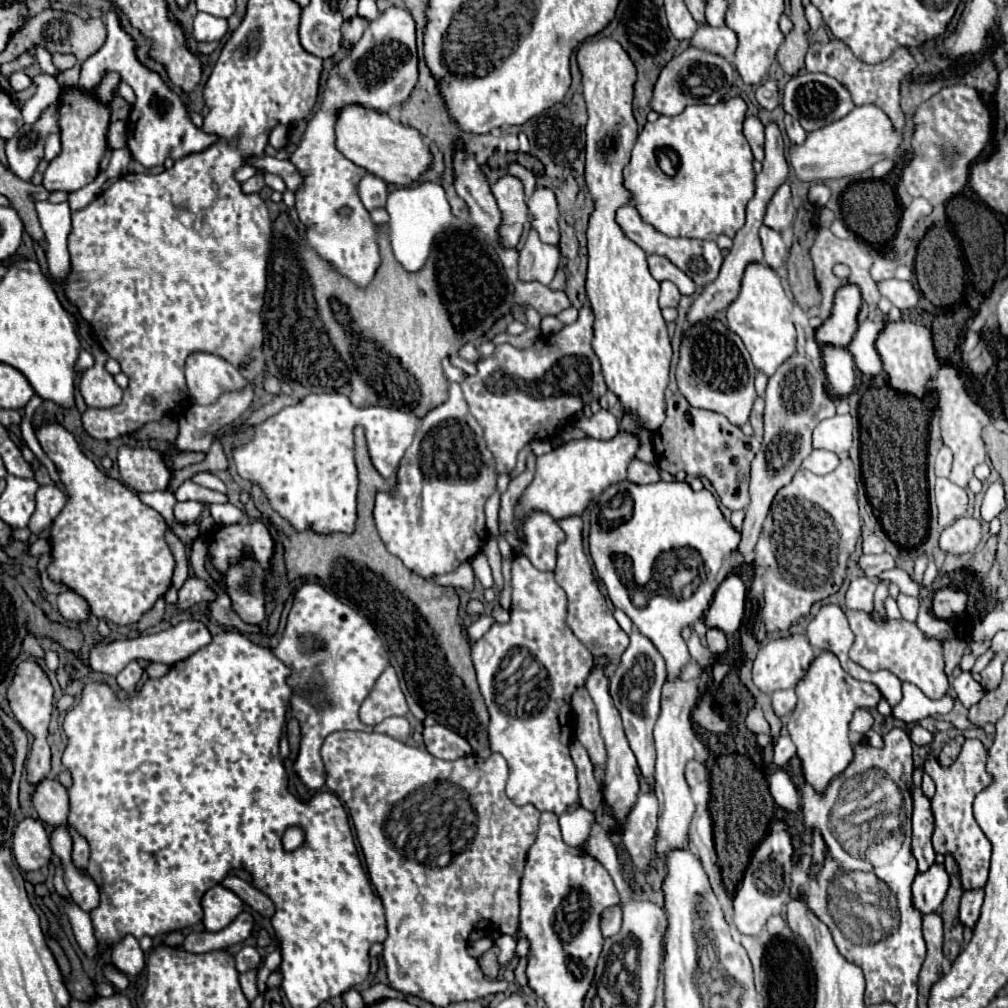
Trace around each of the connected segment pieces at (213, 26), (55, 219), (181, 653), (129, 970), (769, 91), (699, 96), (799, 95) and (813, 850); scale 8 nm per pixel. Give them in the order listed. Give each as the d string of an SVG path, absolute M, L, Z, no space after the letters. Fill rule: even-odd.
M199 12L193 22L193 36L199 42L211 42L211 40L221 40L223 34L227 32L227 20L225 18L213 18L211 14Z
M37 202L35 204L41 228L47 238L47 262L49 272L57 280L65 280L71 266L69 266L69 252L67 252L67 236L71 232L71 210L69 202L53 204L53 202Z
M191 620L191 622L181 622L177 626L171 626L169 630L159 634L139 634L137 638L123 638L123 640L101 640L91 648L89 666L93 672L101 672L107 676L117 676L129 662L139 658L173 666L175 662L189 658L193 652L207 646L209 642L211 642L209 630L201 622Z
M125 936L121 942L111 946L111 962L125 974L139 974L145 966L143 950L135 936Z
M771 72L771 78L757 88L755 96L757 96L757 102L759 102L763 108L767 108L767 110L773 110L773 108L779 104L779 88L777 88L775 72Z
M689 46L661 70L659 80L655 84L651 108L659 114L673 116L681 114L683 108L689 104L717 104L733 86L735 76L735 68L719 54L709 54L705 50Z
M799 72L797 76L793 76L785 84L781 104L783 104L783 110L803 126L805 132L813 132L813 130L819 130L821 126L829 126L841 120L845 114L849 114L855 108L851 94L845 90L845 86L841 86L835 78L821 72L815 72L815 74Z
M811 830L811 844L809 844L809 856L811 856L811 866L809 866L809 876L817 876L829 856L827 844L821 836L819 830Z

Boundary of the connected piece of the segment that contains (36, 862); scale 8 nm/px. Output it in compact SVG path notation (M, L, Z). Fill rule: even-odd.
M23 818L13 834L13 854L21 870L39 870L51 860L51 844L45 824L37 818Z

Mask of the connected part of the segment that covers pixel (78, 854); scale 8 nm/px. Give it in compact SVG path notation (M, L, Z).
M75 830L73 832L73 854L71 854L71 860L73 860L73 866L77 866L83 874L87 874L87 860L89 860L89 844L85 838L81 838Z

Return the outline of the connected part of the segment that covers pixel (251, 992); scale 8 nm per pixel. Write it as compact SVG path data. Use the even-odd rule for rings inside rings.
M255 970L251 972L251 982L241 982L241 990L243 990L243 994L245 994L245 998L247 998L249 1002L255 1000L255 996L259 994L259 992L257 992L257 972L255 972Z

